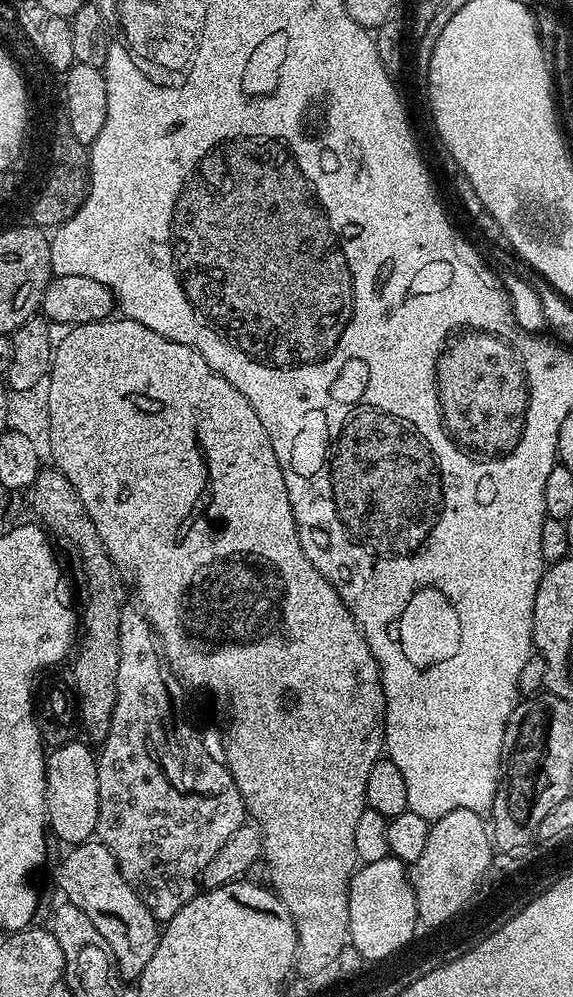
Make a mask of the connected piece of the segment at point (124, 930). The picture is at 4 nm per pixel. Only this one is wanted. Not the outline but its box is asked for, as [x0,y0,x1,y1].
[58,842,162,981]

